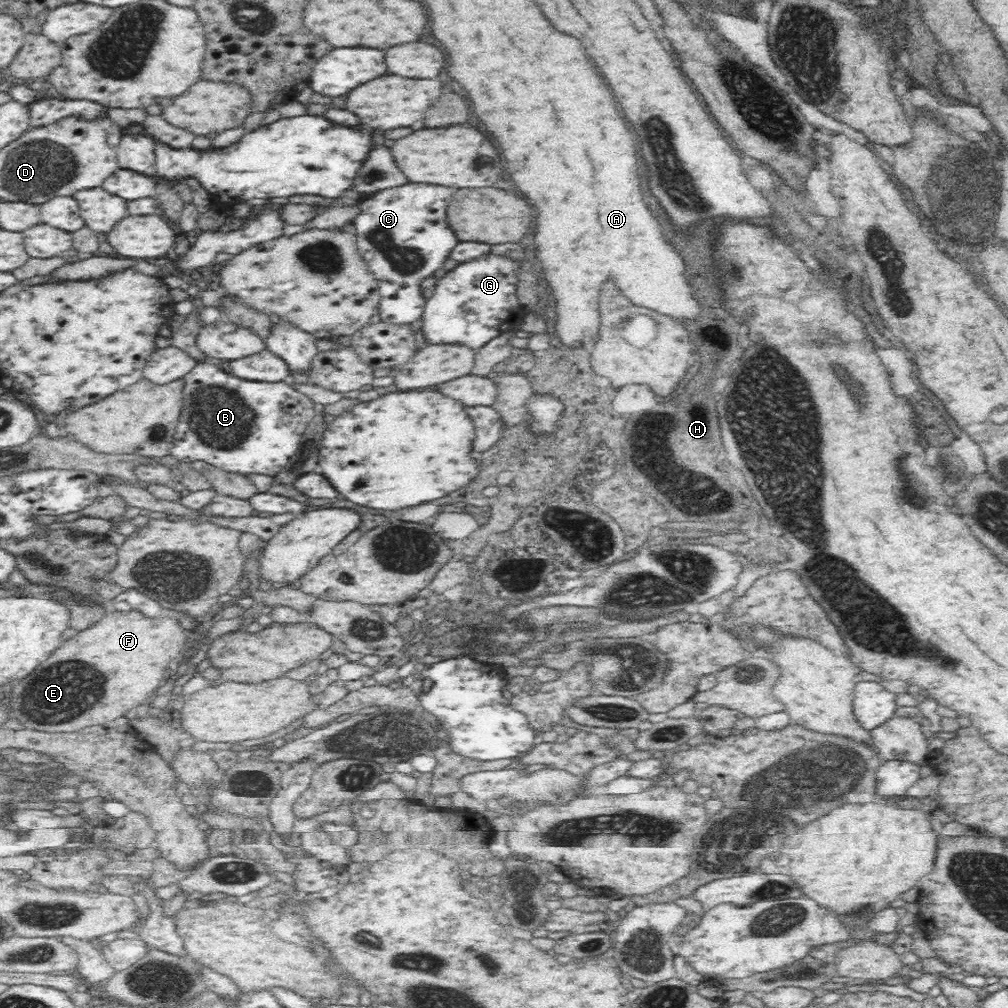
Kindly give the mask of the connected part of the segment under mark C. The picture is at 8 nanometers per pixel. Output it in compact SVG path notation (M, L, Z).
M404 184L400 188L387 188L370 196L365 196L358 203L358 214L354 216L355 237L358 252L374 272L378 284L380 284L380 316L384 322L394 324L410 324L419 320L424 310L424 298L420 292L420 282L440 270L444 260L452 248L458 244L454 232L450 230L446 222L446 210L450 204L450 198L454 196L454 188L436 186L436 184Z

